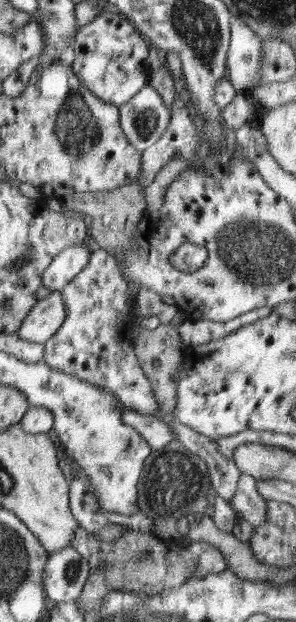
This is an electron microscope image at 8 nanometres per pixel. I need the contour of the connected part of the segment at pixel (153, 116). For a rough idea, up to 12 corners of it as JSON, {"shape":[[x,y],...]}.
{"shape":[[152,86],[121,107],[140,152],[158,142],[171,113]]}

